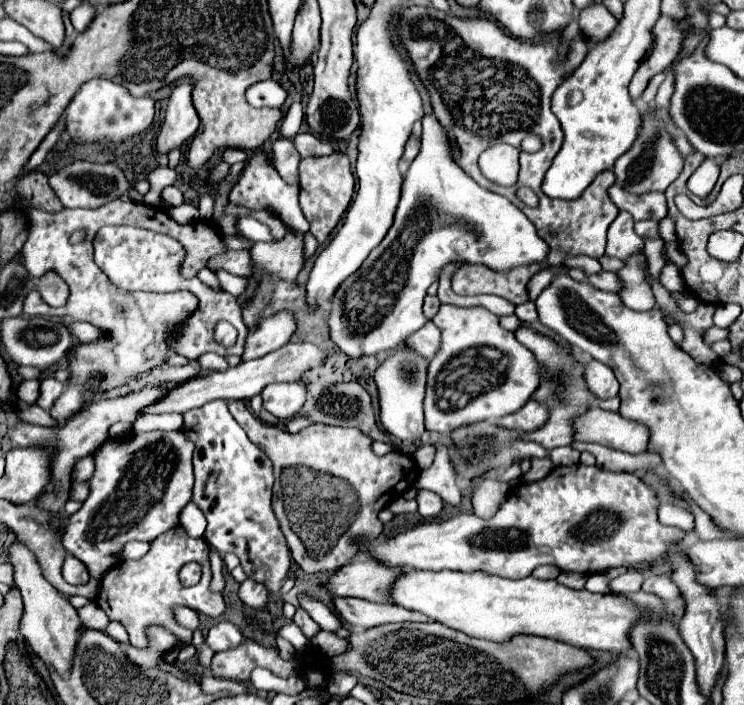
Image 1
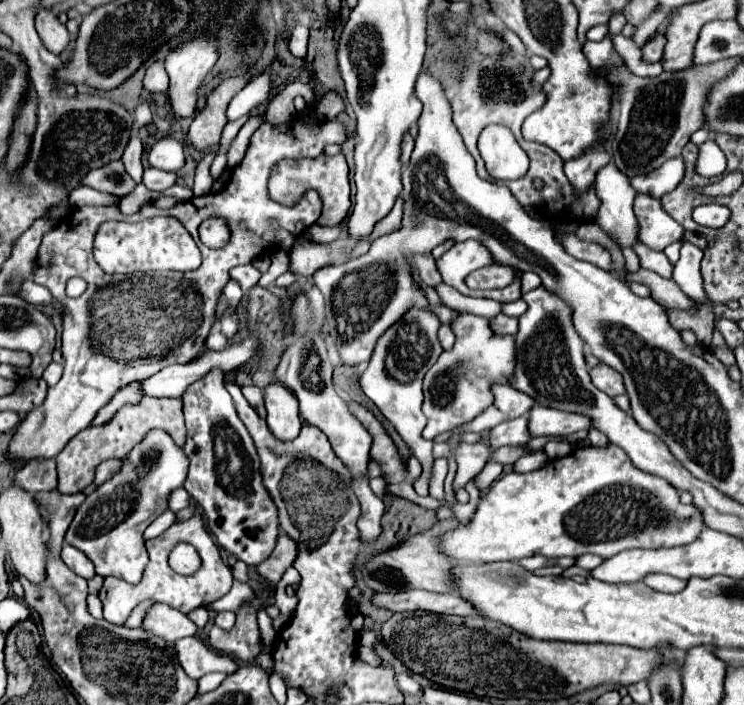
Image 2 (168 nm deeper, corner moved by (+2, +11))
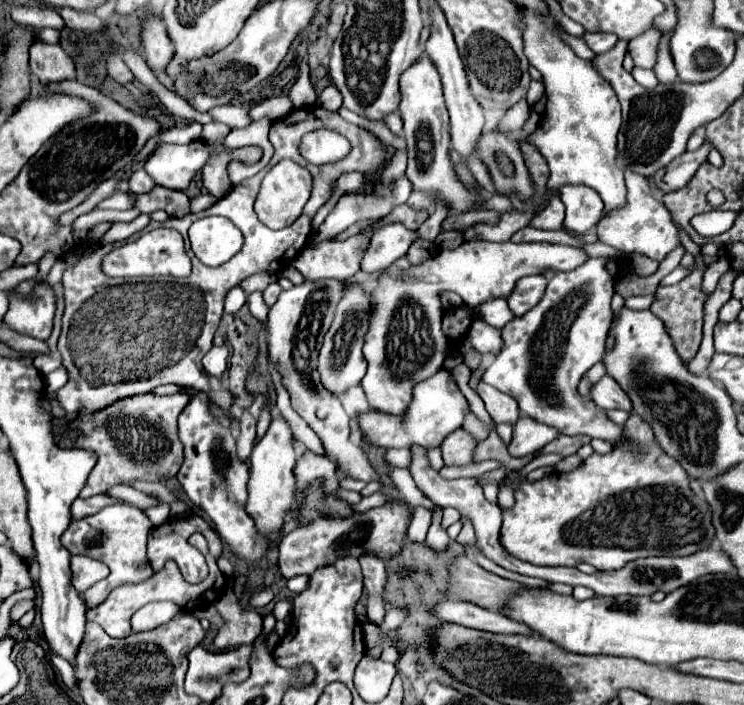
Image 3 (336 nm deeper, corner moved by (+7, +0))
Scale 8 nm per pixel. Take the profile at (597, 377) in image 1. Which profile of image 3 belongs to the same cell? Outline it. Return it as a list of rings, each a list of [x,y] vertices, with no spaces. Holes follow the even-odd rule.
[[[603,376],[591,390],[591,398],[597,406],[601,406],[603,410],[609,408],[619,408],[625,412],[631,412],[631,404],[629,404],[629,396],[625,396],[623,388],[611,378],[611,376]]]

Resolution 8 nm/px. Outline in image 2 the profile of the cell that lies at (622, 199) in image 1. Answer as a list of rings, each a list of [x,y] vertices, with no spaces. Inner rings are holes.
[[[682,157],[670,159],[666,161],[662,167],[654,169],[648,175],[640,175],[640,177],[632,177],[630,185],[634,187],[636,193],[650,193],[652,197],[662,197],[666,193],[670,193],[680,179],[684,177],[684,161]]]

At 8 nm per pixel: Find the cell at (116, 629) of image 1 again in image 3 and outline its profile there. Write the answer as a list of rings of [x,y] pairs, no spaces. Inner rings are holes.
[[[153,602],[153,604],[147,604],[147,606],[139,608],[133,614],[133,618],[131,618],[133,632],[143,632],[143,630],[157,628],[161,624],[167,624],[179,612],[181,612],[181,608],[177,604],[173,604],[173,602]]]

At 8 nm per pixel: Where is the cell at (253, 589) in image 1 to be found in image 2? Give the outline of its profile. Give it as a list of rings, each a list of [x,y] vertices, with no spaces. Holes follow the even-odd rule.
[[[282,533],[278,537],[278,543],[276,543],[274,553],[264,563],[260,563],[256,567],[256,571],[268,583],[278,583],[282,579],[284,571],[292,565],[294,559],[296,559],[296,543]]]

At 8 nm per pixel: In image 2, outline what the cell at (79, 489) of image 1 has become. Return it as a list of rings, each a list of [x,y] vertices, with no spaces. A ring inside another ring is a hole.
[[[108,459],[98,465],[96,475],[94,475],[94,485],[102,485],[114,471],[120,469],[120,459]]]

